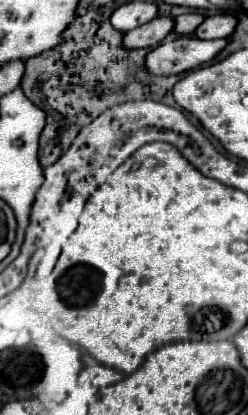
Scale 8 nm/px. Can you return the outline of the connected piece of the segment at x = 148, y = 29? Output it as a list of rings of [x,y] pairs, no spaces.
[[[154,17],[150,23],[140,25],[138,29],[132,29],[124,35],[122,45],[132,49],[132,47],[154,47],[160,43],[170,31],[174,29],[174,19],[172,17]]]

